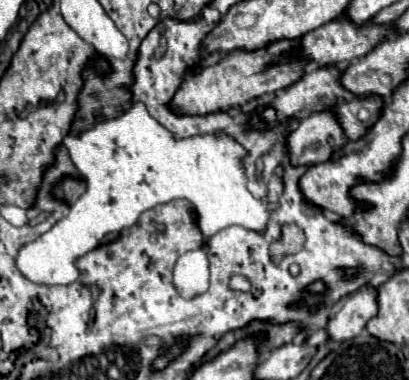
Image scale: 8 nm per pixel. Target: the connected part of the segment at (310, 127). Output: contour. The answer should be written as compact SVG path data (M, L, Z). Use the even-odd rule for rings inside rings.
M328 110L310 114L308 118L300 120L300 126L288 136L292 164L328 162L334 150L340 150L346 140L348 138L344 130L340 130L340 122L336 122Z

